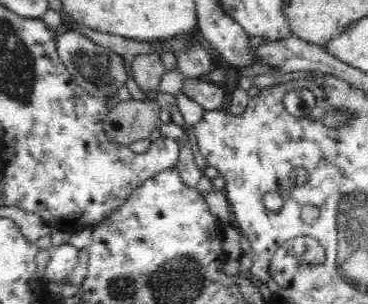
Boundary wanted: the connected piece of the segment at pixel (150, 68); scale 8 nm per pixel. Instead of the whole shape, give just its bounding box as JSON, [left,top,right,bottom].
[131,52,168,95]

